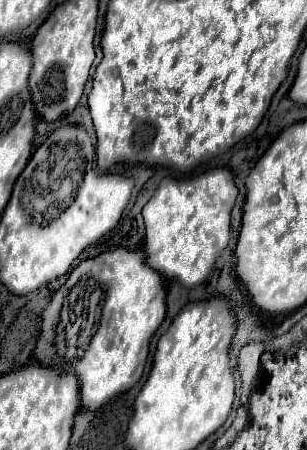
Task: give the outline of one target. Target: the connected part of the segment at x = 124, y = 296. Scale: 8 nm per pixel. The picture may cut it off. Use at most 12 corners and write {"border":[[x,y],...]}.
{"border":[[123,247],[81,261],[41,313],[57,323],[85,275],[101,323],[73,363],[93,411],[141,379],[165,319],[161,275]]}

